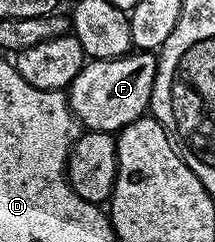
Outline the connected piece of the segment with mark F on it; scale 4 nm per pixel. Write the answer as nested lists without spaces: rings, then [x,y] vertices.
[[[129,52],[122,58],[98,58],[85,61],[84,67],[66,87],[68,107],[84,130],[118,132],[126,124],[145,117],[152,105],[157,55]]]

